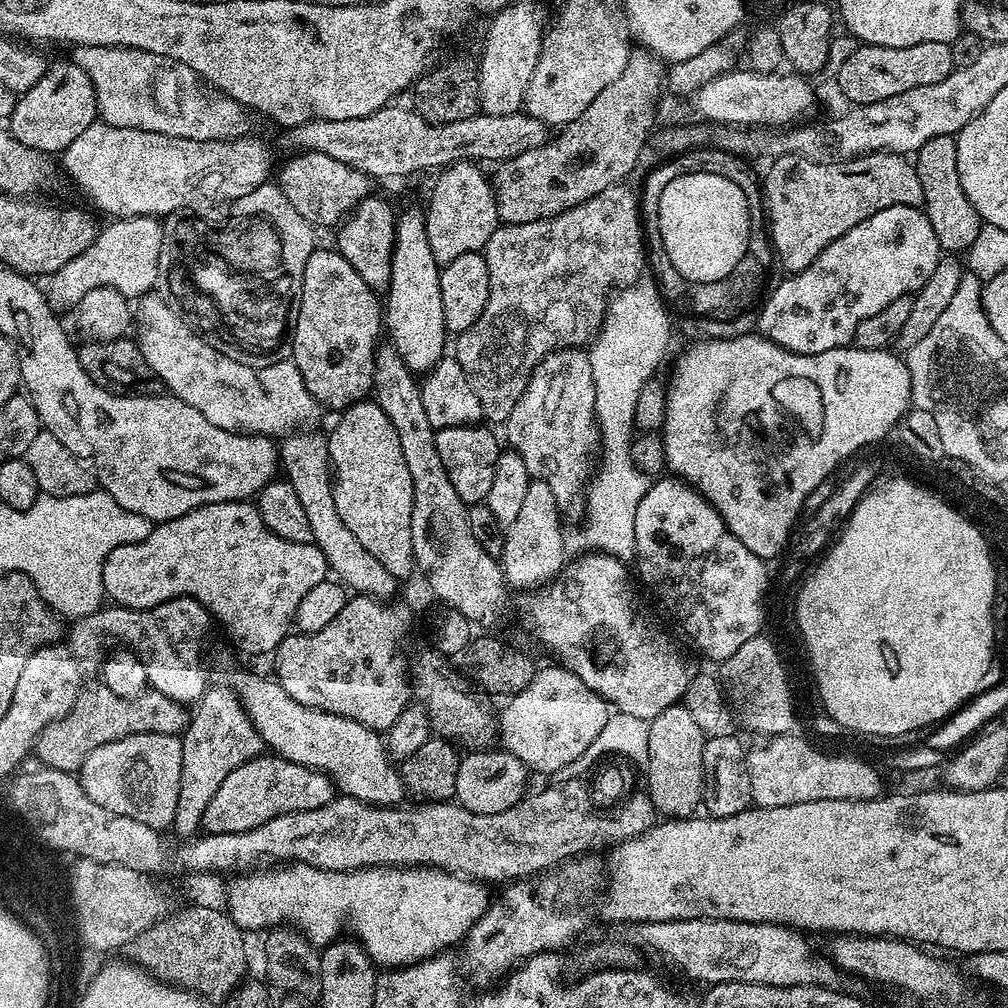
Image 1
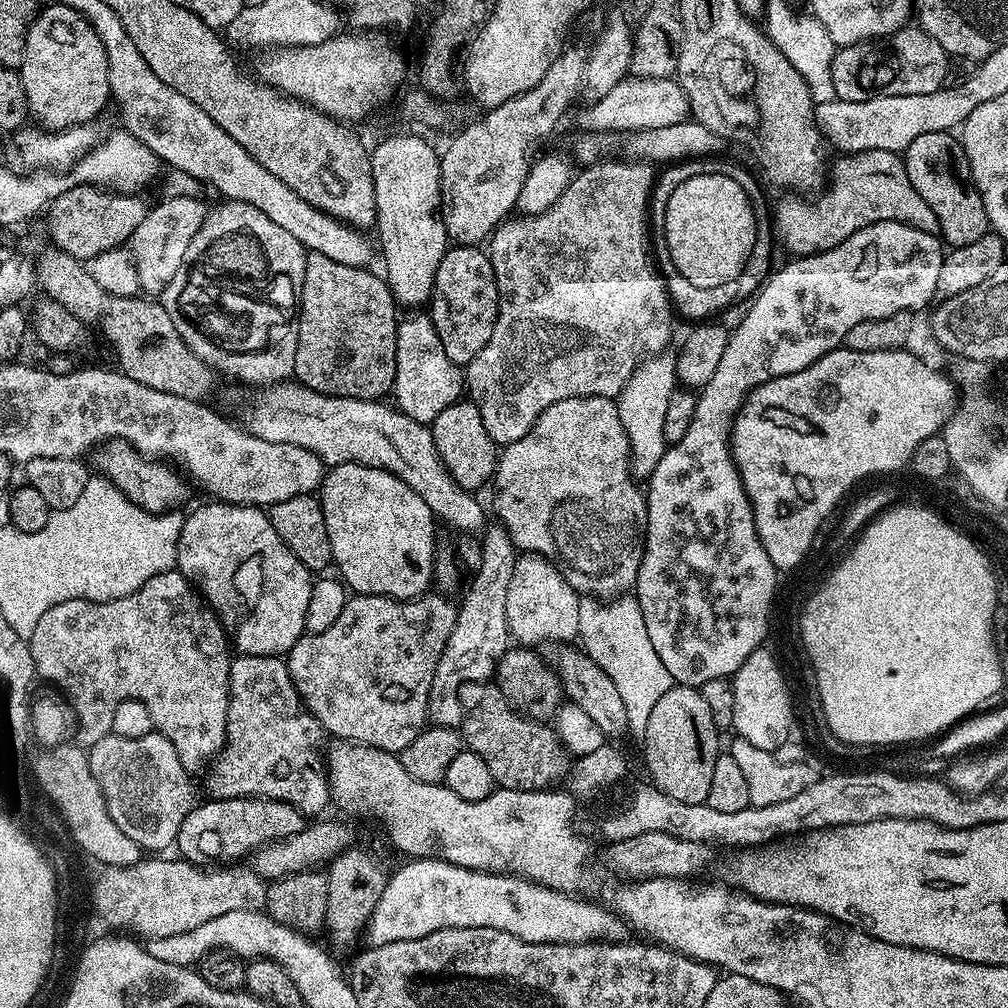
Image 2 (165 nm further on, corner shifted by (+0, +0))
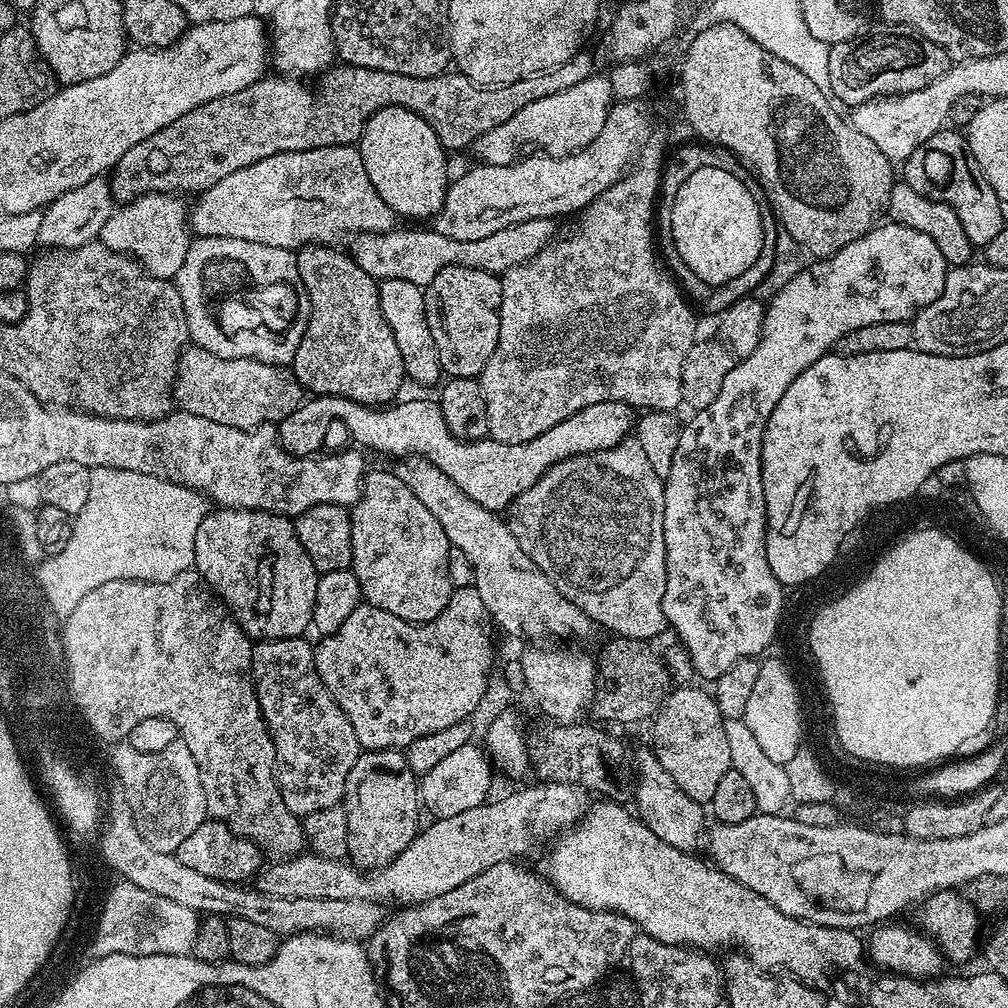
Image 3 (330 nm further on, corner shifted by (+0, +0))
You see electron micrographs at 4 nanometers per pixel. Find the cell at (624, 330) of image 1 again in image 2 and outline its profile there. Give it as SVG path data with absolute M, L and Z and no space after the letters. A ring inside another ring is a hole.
M656 354L638 365L620 392L618 414L628 435L630 463L637 477L651 476L654 466L658 466L658 462L664 457L666 441L662 425L666 418L666 406L670 403L670 394L674 394L677 387L675 355Z

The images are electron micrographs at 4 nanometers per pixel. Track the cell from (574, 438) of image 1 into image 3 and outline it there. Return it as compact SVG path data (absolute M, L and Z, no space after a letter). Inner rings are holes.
M626 439L610 450L591 452L585 456L572 456L569 460L558 462L553 468L546 470L546 474L538 478L538 482L530 490L526 490L526 494L522 494L512 503L512 507L507 509L506 519L514 538L518 538L518 546L522 546L526 554L530 554L530 558L542 570L542 574L546 574L546 578L554 582L554 586L571 604L578 606L578 610L582 610L592 619L593 625L600 627L601 624L602 627L609 628L609 633L649 642L655 641L654 638L660 631L665 631L663 598L667 588L667 560L664 541L664 482L662 477L654 474L646 453L636 439Z

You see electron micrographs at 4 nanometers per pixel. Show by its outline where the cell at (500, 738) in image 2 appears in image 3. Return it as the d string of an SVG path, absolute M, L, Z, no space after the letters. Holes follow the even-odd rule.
M548 722L545 723L545 728L540 728L536 732L536 737L533 735L531 737L530 743L528 745L528 758L530 761L530 768L533 773L537 772L539 779L544 782L551 782L557 784L558 782L566 782L567 784L575 784L577 788L584 789L585 792L589 794L595 794L597 792L597 797L607 798L612 802L628 802L633 799L634 796L634 768L630 763L630 756L624 753L624 744L620 740L615 740L608 732L603 732L600 728L591 728L590 725L584 724L585 722L577 722L574 724L557 724Z

